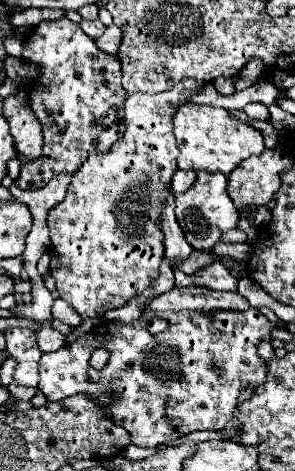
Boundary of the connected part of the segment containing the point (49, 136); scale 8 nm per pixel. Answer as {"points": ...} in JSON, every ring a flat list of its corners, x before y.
{"points":[[68,18,52,20,52,22,40,22,30,36,24,40,24,52,22,58,38,68,38,76,30,84,30,106,34,106,34,112,38,120,42,120,44,126,44,148,42,156,30,164,22,164,22,172,18,176,18,186,24,190,42,188,50,176,58,172,76,172,82,164,82,160,94,152,106,152,110,146,124,136,124,96,126,90,122,88,122,74,120,74,120,60,118,56,110,56,96,48,94,40,82,32,78,24,74,24]]}

